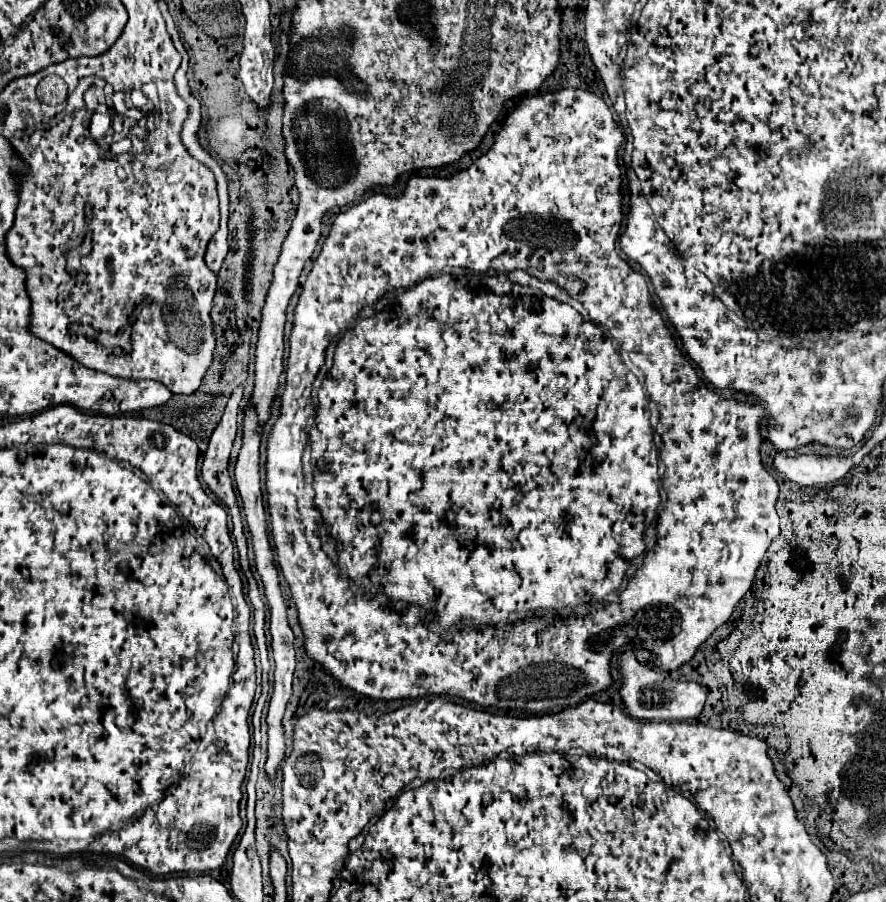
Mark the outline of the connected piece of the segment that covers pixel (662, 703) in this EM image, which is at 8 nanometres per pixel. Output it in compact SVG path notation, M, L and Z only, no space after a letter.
M624 651L618 657L618 671L622 675L620 697L632 717L646 721L688 721L698 717L706 703L704 689L698 683L674 681L648 665L640 665L632 651Z

